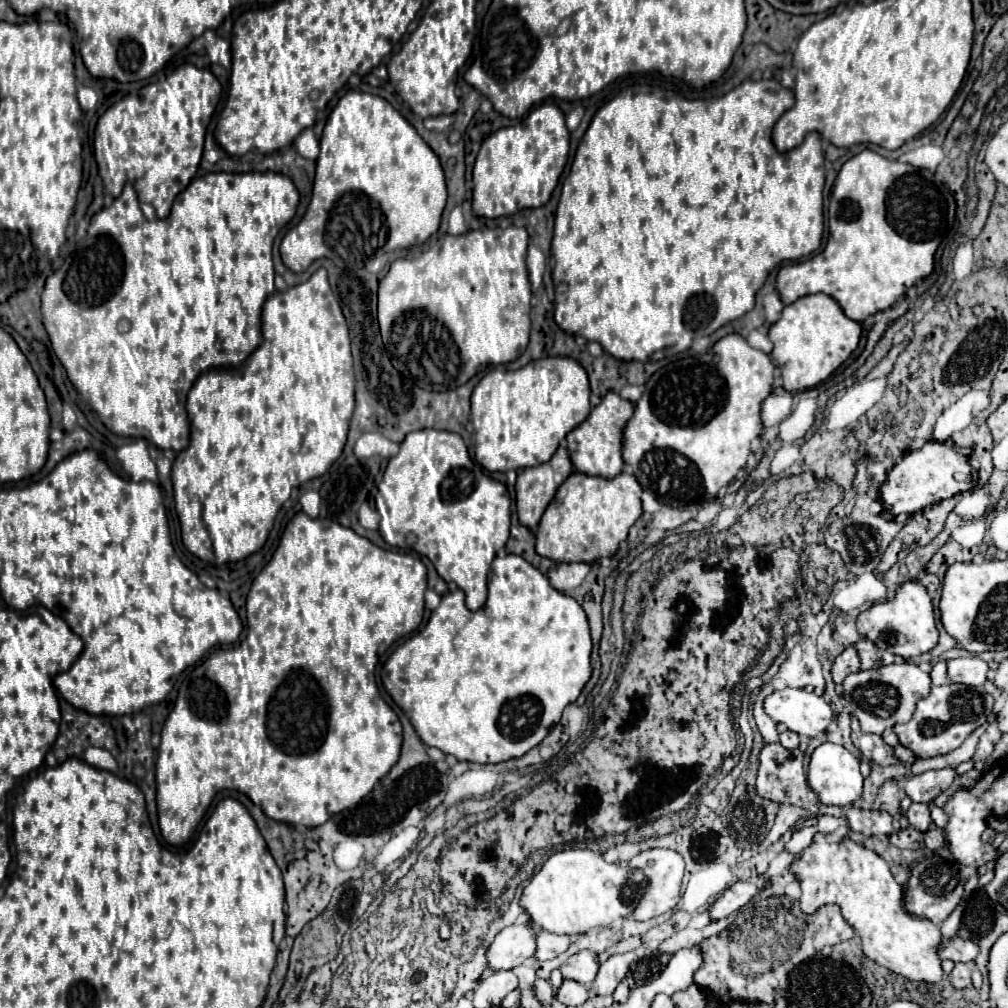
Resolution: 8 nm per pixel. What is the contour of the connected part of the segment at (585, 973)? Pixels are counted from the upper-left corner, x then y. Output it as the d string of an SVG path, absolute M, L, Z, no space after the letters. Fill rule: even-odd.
M579 951L561 965L561 973L563 977L577 979L579 983L585 983L589 987L597 975L597 967L599 963L593 951Z

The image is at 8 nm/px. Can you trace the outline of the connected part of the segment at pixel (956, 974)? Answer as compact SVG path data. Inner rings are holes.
M955 963L951 971L951 983L955 989L965 989L971 985L971 965L967 963Z

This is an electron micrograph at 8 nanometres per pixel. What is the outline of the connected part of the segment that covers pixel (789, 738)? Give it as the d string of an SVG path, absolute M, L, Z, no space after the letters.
M781 729L779 733L779 743L785 747L785 749L795 749L799 745L799 735L795 731L789 731L789 729Z

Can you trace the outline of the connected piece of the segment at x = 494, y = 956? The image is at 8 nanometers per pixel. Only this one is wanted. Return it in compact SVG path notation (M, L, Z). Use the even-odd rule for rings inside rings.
M509 925L501 929L487 947L487 965L495 971L513 969L529 961L535 953L535 933L527 925Z

